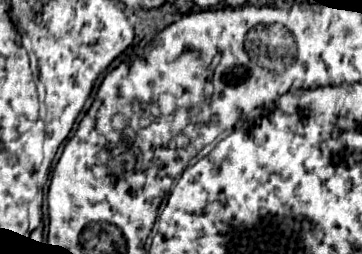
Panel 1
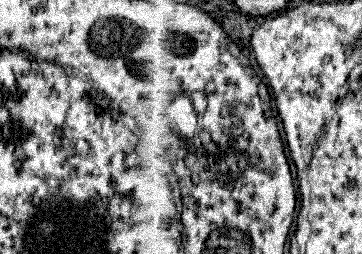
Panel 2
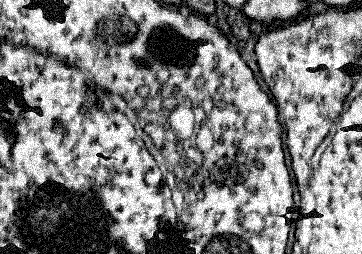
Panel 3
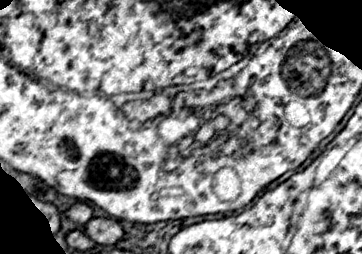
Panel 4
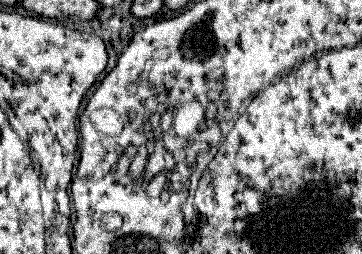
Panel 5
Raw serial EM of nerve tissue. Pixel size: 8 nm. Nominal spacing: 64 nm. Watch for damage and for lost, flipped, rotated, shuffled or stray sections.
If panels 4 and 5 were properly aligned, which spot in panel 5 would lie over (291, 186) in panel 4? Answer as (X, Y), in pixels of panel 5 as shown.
(61, 168)

